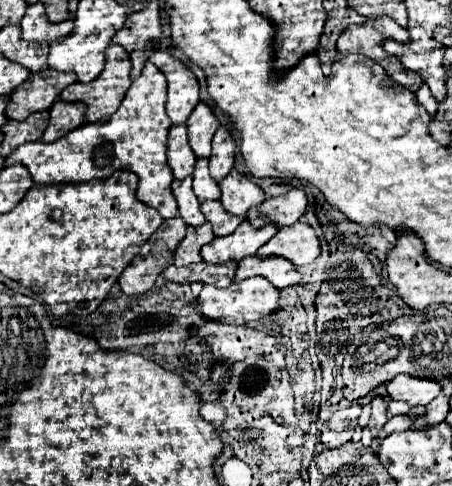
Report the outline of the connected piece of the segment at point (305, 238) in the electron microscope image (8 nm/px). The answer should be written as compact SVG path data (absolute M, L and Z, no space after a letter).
M296 222L280 228L274 238L258 248L256 256L282 256L296 266L306 266L320 256L320 238L310 224Z

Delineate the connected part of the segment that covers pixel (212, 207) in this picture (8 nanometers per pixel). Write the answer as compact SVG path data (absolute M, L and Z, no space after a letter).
M206 200L206 202L202 202L202 214L212 224L216 236L228 236L228 234L232 234L238 228L238 224L244 220L244 216L232 216L232 214L228 214L218 200Z

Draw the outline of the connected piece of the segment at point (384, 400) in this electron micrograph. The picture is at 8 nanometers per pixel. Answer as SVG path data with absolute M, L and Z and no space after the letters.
M374 396L372 402L372 418L370 418L370 428L374 432L380 432L380 428L386 424L388 420L388 396Z

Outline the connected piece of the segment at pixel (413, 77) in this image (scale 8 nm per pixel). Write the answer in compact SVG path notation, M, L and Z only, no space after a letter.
M402 68L400 72L394 72L392 78L402 84L404 88L412 88L412 90L418 90L420 84L422 84L422 78L416 74L416 72L406 72L406 68Z

